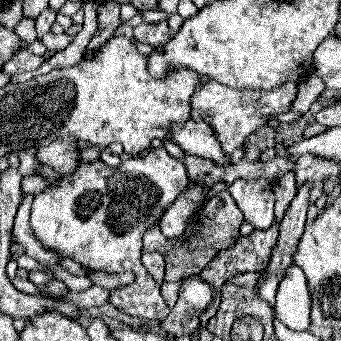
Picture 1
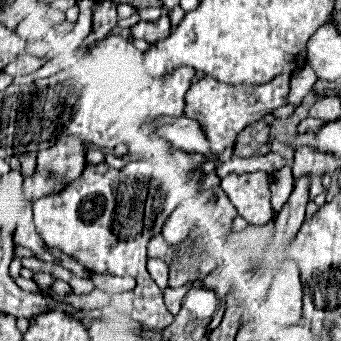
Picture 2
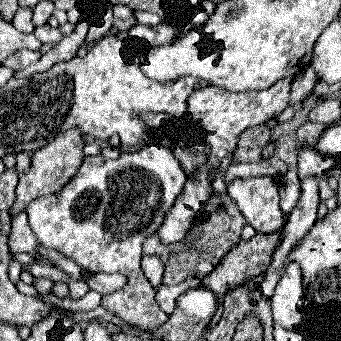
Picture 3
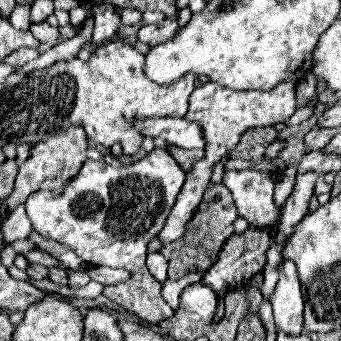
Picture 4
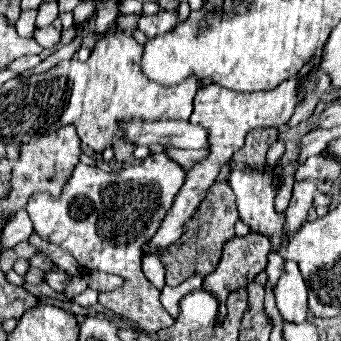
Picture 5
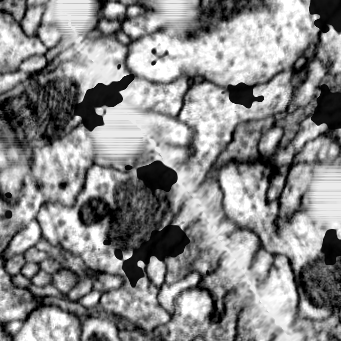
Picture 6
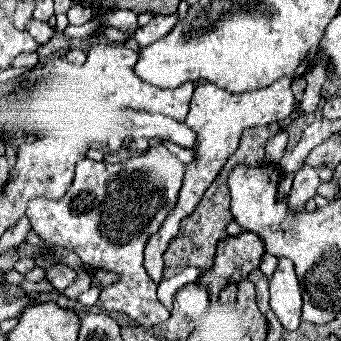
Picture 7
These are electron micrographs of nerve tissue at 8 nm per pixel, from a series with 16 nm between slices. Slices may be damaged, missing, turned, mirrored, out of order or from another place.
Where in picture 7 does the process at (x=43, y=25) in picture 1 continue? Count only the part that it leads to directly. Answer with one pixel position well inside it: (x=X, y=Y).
(x=45, y=5)

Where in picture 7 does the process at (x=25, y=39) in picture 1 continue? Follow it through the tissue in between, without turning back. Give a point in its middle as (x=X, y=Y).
(x=23, y=16)

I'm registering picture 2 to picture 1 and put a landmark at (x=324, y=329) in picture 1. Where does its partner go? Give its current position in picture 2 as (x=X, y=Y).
(x=316, y=321)

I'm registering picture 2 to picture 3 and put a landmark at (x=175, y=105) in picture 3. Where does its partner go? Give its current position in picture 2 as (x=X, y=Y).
(x=173, y=104)

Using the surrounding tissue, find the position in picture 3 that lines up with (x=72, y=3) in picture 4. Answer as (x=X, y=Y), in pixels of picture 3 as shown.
(x=69, y=2)

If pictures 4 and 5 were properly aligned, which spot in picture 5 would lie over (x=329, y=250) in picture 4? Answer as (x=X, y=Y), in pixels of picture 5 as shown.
(x=331, y=253)

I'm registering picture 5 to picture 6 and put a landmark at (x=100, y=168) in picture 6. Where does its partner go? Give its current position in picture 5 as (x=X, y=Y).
(x=85, y=167)

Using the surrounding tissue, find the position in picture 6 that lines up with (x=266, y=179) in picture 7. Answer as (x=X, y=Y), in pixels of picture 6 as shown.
(x=259, y=174)

